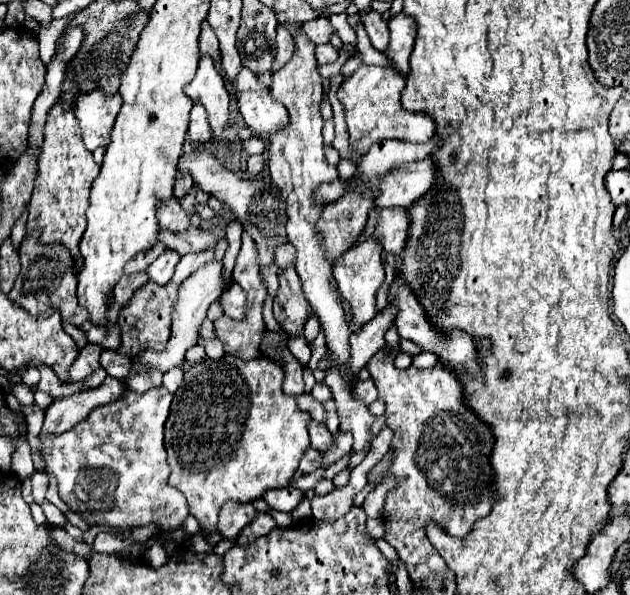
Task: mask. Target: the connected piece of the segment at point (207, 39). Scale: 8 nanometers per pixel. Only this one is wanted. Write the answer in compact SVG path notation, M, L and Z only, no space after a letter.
M207 21L203 23L203 29L201 29L201 37L199 37L199 55L201 55L201 57L209 55L209 57L213 59L213 63L215 63L215 69L217 69L217 71L221 73L221 77L225 79L225 83L227 83L227 89L231 89L231 85L229 85L227 77L225 77L225 71L221 69L221 55L219 55L217 37L215 37L215 33L213 33L213 29L209 27L209 23L207 23Z

